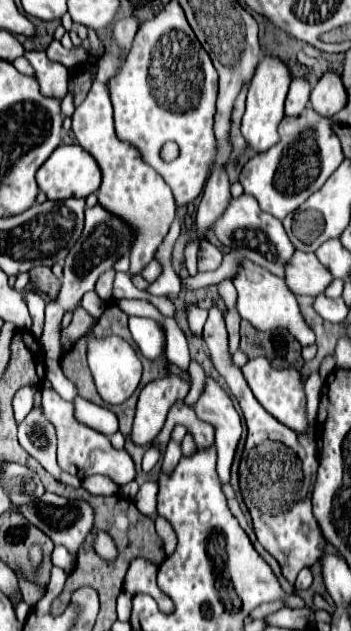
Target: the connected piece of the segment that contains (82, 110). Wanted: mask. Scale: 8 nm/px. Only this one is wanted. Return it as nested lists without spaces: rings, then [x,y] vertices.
[[[121,19],[113,25],[111,39],[113,43],[121,49],[121,57],[105,53],[99,59],[99,69],[97,77],[93,81],[93,87],[89,89],[85,101],[75,109],[73,113],[73,131],[79,141],[79,145],[91,153],[91,157],[97,161],[101,169],[101,185],[97,189],[97,199],[99,205],[109,211],[111,215],[119,217],[129,225],[133,231],[133,241],[129,247],[129,259],[131,259],[131,269],[129,273],[141,273],[141,269],[153,259],[157,247],[161,245],[163,237],[167,235],[173,219],[175,219],[175,197],[171,193],[171,187],[161,179],[159,173],[155,173],[143,159],[139,159],[139,153],[129,145],[117,139],[115,129],[113,129],[113,107],[109,99],[109,79],[117,75],[119,65],[123,63],[123,57],[131,49],[133,37],[137,33],[137,19]]]

